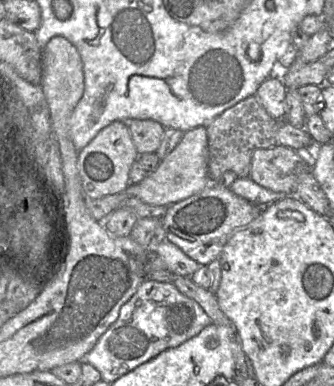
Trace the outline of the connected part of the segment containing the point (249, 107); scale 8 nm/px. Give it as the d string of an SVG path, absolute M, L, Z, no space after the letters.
M256 95L248 97L225 110L208 124L208 177L216 183L226 171L232 171L239 178L248 178L251 170L253 152L277 145L276 132L278 123L271 117Z

